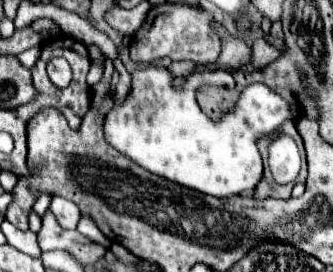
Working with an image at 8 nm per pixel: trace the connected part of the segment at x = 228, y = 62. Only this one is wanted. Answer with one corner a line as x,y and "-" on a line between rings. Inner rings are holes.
214,22
214,28
222,38
222,54
220,54
220,58
215,63
201,65
197,70
210,72
231,68
232,71
235,71
238,68
242,68
242,66
248,66
252,62
252,48
246,42
230,36
218,22

